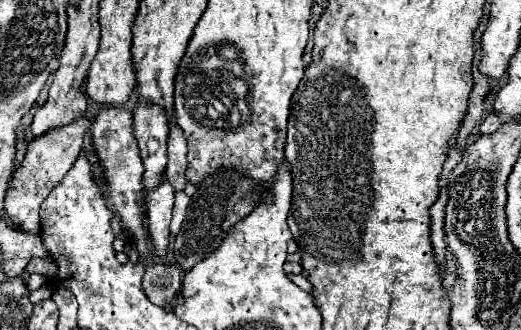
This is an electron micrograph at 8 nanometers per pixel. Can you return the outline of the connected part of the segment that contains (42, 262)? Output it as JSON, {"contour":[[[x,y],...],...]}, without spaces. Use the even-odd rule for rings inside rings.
{"contour":[[[33,258],[33,260],[29,260],[25,272],[29,272],[29,274],[43,274],[43,276],[51,278],[51,276],[57,274],[57,268],[53,266],[51,260],[45,260],[45,258]]]}

